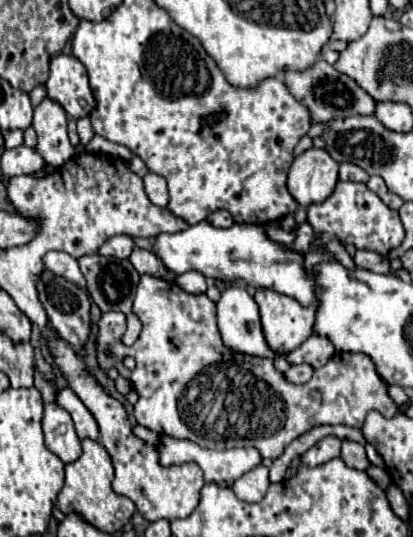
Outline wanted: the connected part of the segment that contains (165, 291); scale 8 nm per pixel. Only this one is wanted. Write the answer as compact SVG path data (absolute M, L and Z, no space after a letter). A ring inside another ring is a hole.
M143 274L137 286L133 312L143 324L133 346L123 346L121 342L127 330L125 314L101 314L97 364L101 370L115 368L131 382L133 390L139 394L133 406L135 420L151 432L165 432L211 450L253 446L263 458L273 460L283 454L287 444L315 426L345 424L361 428L369 410L379 410L385 418L397 414L397 404L389 398L387 384L365 354L339 352L323 368L317 368L307 384L295 386L273 366L273 360L257 358L255 368L253 356L239 356L223 344L217 328L215 302L209 300L207 294L187 294L175 282ZM107 350L113 352L113 358L107 356ZM123 356L133 356L137 360L133 372L125 370L121 364ZM191 380L197 384L197 388L193 388L193 400L185 394Z

